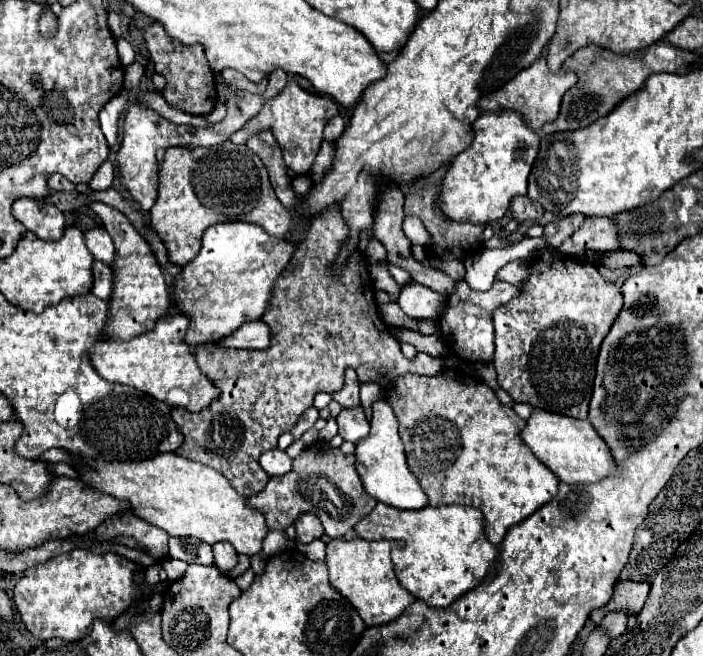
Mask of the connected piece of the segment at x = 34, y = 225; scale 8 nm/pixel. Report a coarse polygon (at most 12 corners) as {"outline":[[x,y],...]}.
{"outline":[[30,198],[12,204],[12,216],[42,240],[62,238],[64,214]]}

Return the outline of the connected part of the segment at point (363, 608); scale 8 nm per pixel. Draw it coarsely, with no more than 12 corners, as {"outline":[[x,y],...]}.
{"outline":[[328,540],[330,586],[366,626],[414,602],[390,540]]}

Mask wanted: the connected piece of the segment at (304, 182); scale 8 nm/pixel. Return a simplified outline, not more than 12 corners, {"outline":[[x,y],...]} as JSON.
{"outline":[[296,176],[292,190],[300,196],[308,194],[312,180],[308,176]]}

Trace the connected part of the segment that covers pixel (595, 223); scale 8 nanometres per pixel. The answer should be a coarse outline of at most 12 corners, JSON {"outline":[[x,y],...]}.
{"outline":[[588,216],[572,242],[588,250],[612,250],[612,218]]}

